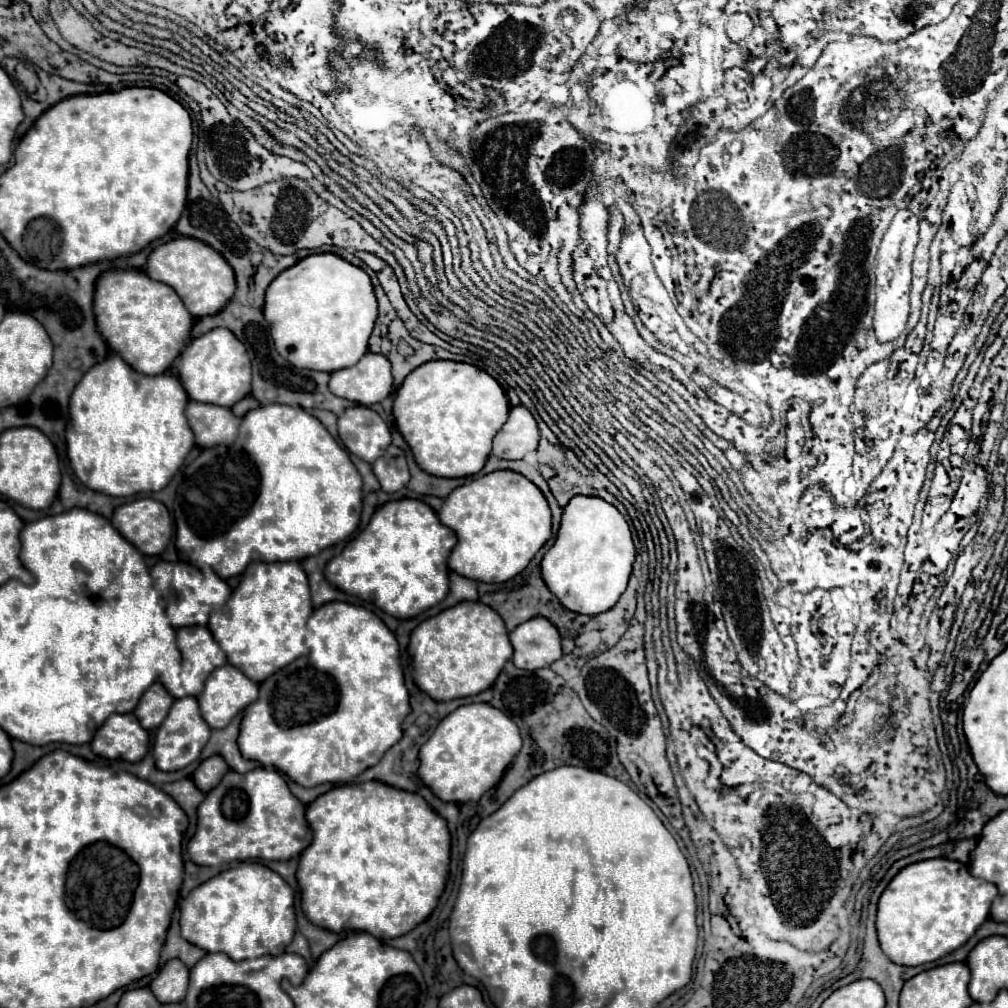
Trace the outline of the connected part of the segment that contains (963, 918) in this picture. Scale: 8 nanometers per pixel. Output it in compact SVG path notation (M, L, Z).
M928 859L904 867L878 901L876 927L882 951L894 963L914 967L962 947L988 919L990 903L998 895L992 883L986 883L986 889L980 885L982 879L970 875L966 865L950 859Z

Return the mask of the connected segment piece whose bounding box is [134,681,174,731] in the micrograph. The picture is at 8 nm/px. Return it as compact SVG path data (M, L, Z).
M160 681L152 683L152 687L142 695L138 707L134 709L134 715L146 727L146 731L152 731L160 727L162 719L166 719L170 707L174 703L174 697L162 687Z

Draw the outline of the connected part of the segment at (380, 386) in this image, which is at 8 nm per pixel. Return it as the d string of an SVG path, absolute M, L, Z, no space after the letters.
M366 353L356 365L334 371L328 387L336 397L360 405L380 403L392 391L390 361L384 355Z

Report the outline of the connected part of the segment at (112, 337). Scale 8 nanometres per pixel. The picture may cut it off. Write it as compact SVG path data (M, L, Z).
M106 271L96 281L94 295L96 327L110 351L118 353L134 371L162 375L186 347L194 317L186 311L178 293L164 283L152 281L144 271Z

